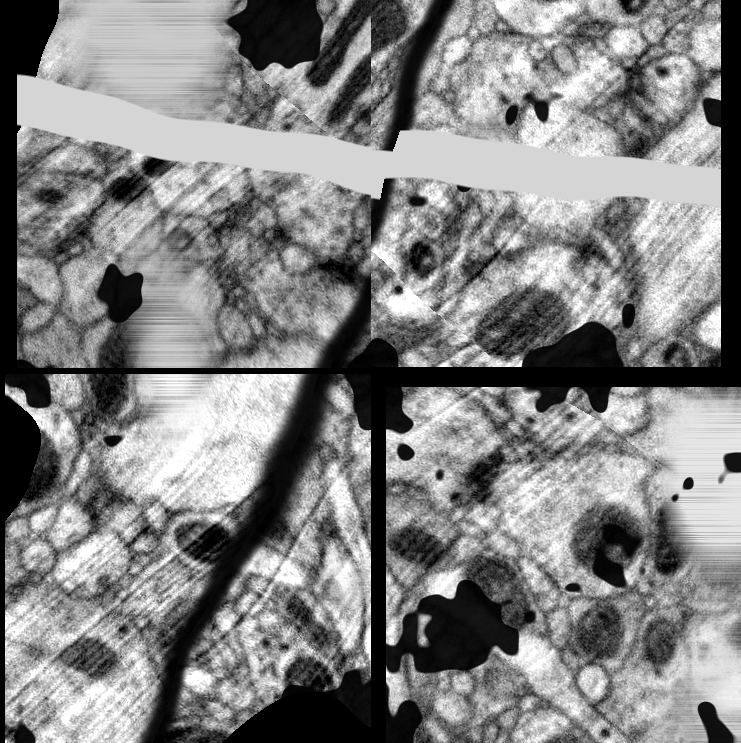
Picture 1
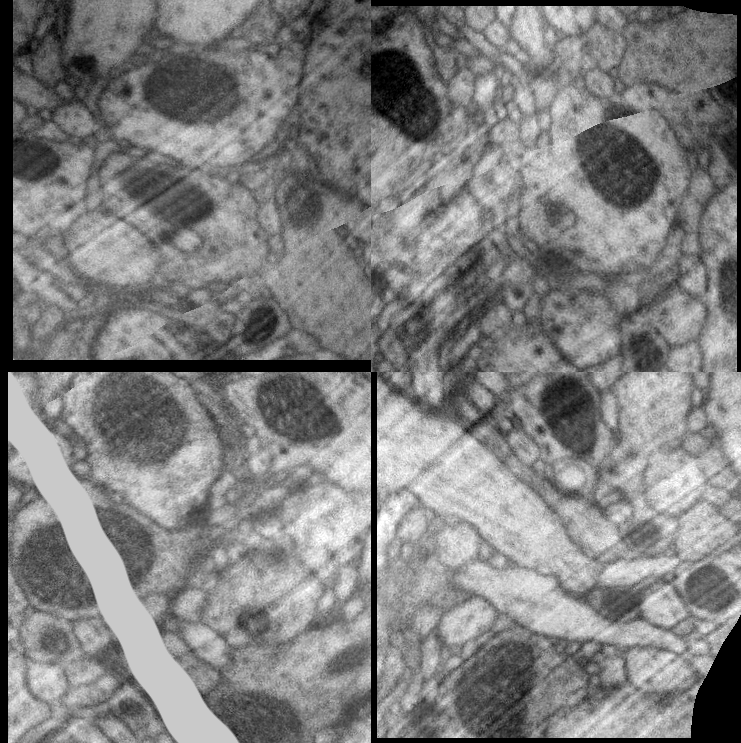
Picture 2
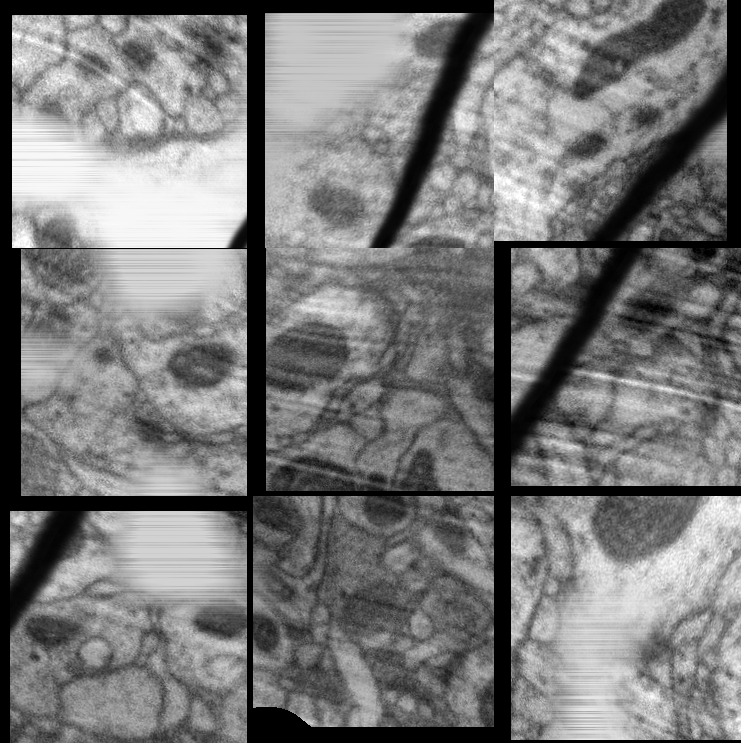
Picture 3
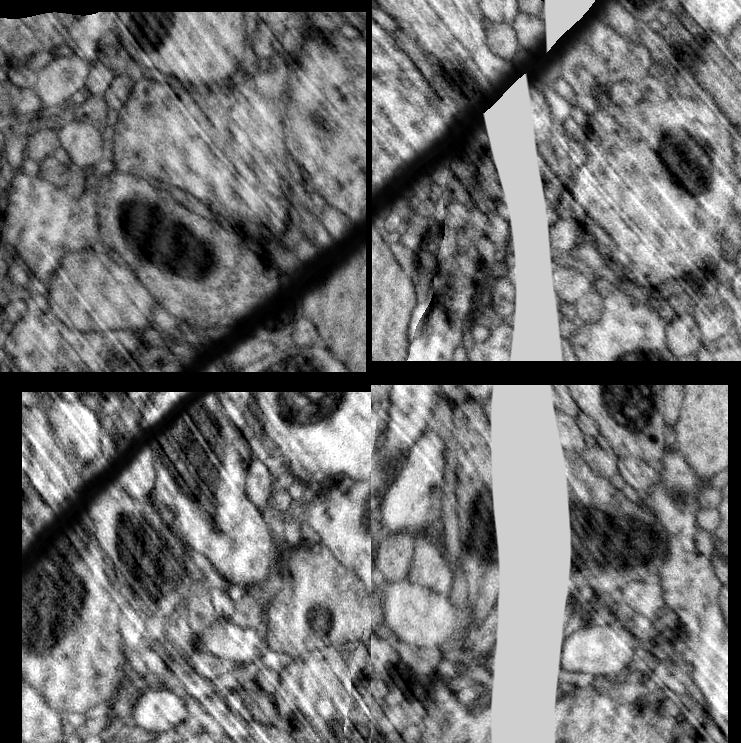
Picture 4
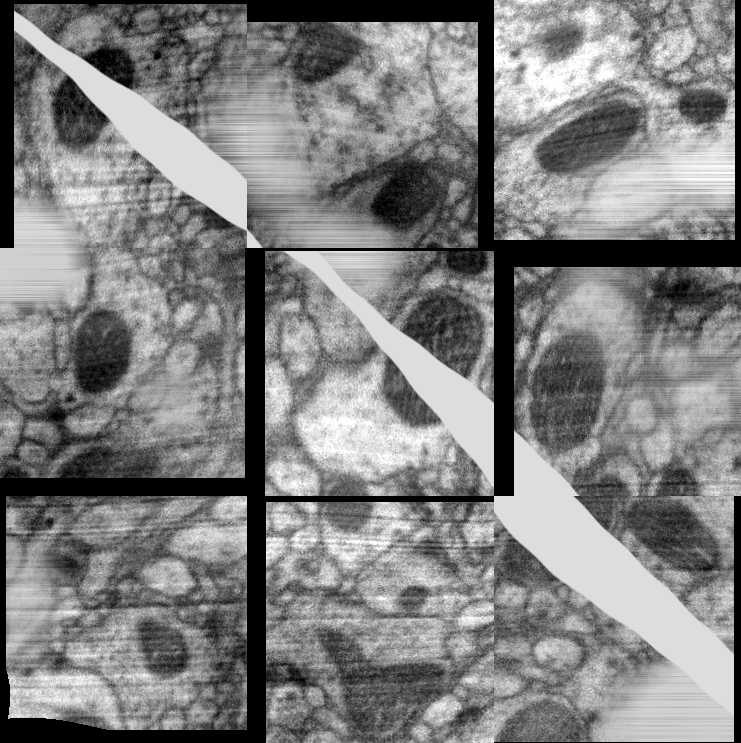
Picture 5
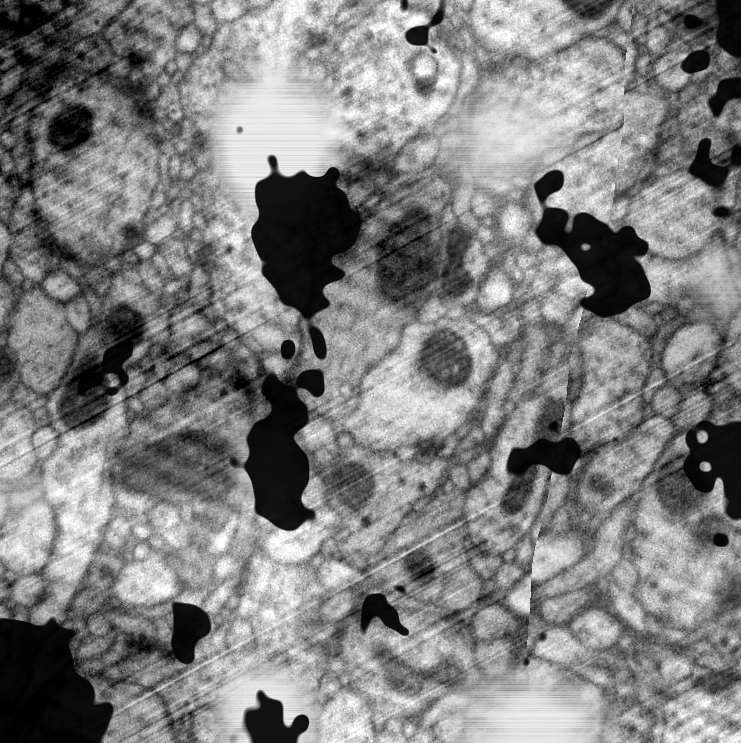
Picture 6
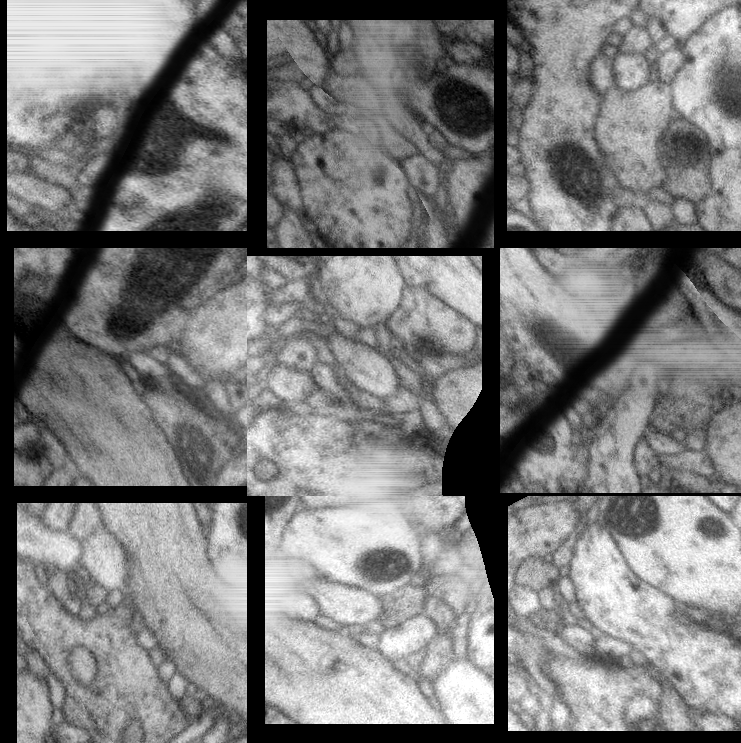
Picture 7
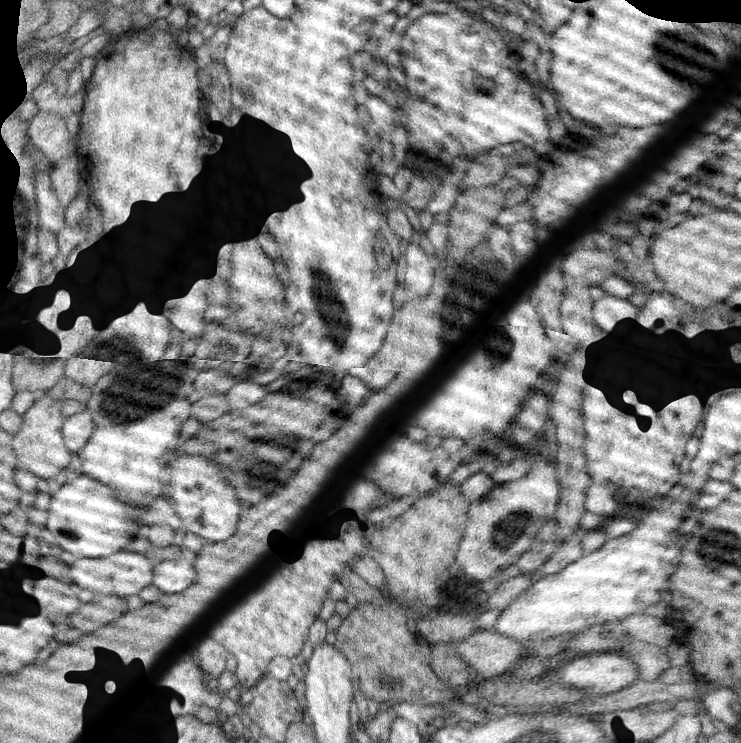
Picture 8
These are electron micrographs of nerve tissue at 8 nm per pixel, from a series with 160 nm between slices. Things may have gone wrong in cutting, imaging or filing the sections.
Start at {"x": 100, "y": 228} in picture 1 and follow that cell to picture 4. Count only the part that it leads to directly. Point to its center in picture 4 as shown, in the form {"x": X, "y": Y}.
{"x": 713, "y": 427}

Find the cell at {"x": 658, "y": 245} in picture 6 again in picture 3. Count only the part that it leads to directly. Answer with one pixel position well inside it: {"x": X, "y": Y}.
{"x": 125, "y": 706}

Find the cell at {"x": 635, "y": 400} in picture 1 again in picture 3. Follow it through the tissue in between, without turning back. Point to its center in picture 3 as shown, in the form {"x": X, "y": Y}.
{"x": 367, "y": 422}

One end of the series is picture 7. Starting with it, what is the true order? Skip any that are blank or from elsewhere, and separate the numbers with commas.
7, 8, 6, 4, 5, 2, 3, 1

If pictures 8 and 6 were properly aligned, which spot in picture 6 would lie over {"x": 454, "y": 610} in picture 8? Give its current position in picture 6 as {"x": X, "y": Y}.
{"x": 485, "y": 590}

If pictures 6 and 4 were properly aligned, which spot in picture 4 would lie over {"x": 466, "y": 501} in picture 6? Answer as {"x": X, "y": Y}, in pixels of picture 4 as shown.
{"x": 267, "y": 535}

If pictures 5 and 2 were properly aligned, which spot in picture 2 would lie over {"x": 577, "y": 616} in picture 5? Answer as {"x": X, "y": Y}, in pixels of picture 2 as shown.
{"x": 18, "y": 633}

